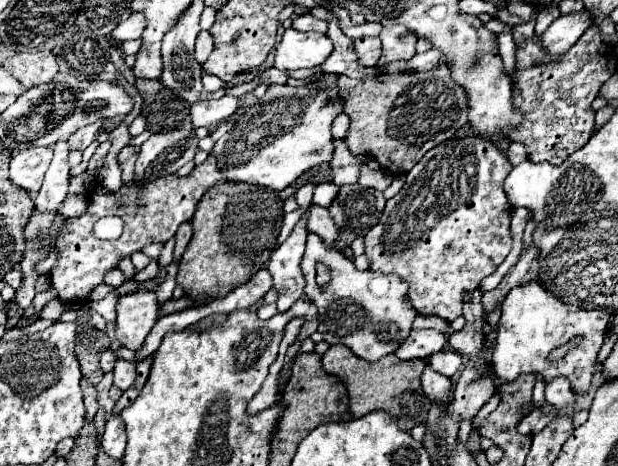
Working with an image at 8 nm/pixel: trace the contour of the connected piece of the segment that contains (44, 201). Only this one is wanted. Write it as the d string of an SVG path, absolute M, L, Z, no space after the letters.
M60 141L54 147L54 159L46 171L42 189L38 197L34 199L36 209L40 213L46 211L58 211L62 201L68 193L68 181L70 181L70 167L68 167L68 143Z

